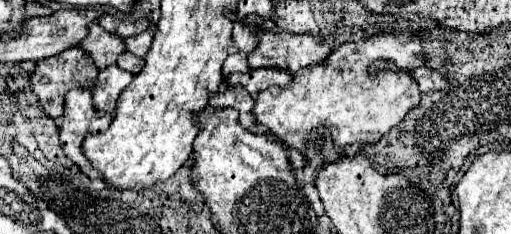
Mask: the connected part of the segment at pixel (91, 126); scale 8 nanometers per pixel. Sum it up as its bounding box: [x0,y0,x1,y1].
[59,88,113,178]

